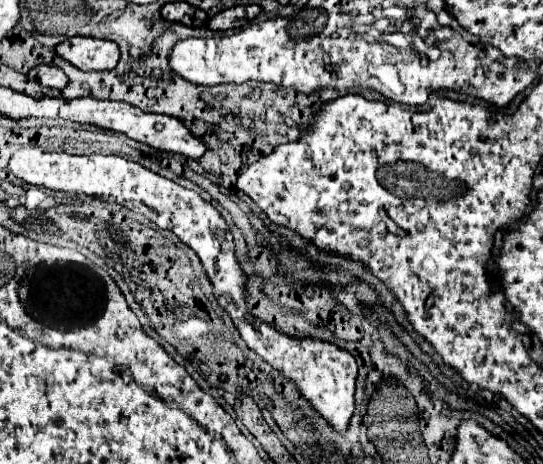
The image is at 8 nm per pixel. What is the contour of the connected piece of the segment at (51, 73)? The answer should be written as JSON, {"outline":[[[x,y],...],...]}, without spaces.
{"outline":[[[40,64],[40,66],[34,66],[30,70],[30,80],[34,82],[40,82],[42,86],[48,86],[48,88],[66,88],[68,84],[68,76],[56,68],[56,66],[50,66],[50,64]]]}

